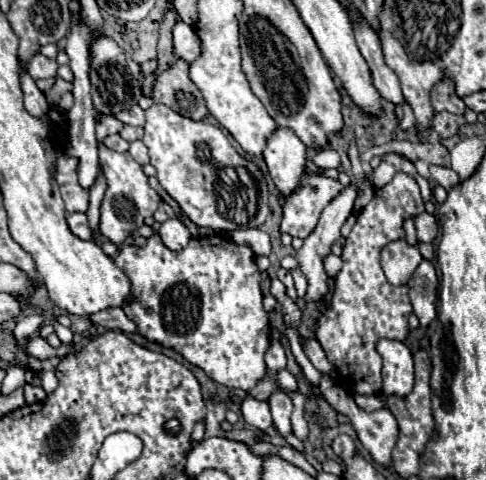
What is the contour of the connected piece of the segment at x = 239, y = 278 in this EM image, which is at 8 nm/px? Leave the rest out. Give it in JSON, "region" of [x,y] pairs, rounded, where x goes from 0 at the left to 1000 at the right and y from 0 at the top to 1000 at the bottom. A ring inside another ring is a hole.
{"region":[[[311,492],[294,517],[253,513],[237,533],[237,550],[265,575],[274,596],[274,629],[261,633],[257,654],[270,663],[286,696],[307,713],[356,725],[385,754],[409,763],[442,796],[512,817],[545,783],[545,733],[553,729],[553,658],[541,642],[541,617],[533,600],[533,558],[525,550],[525,525],[508,508],[484,508],[471,496],[430,492],[393,496],[389,513],[372,525],[348,521],[327,492]]]}

